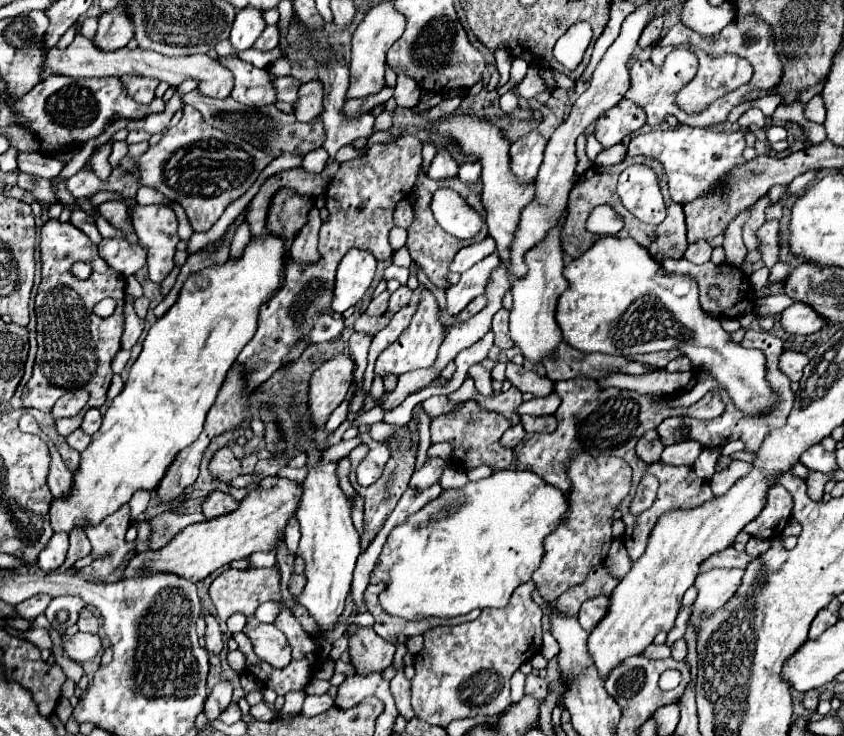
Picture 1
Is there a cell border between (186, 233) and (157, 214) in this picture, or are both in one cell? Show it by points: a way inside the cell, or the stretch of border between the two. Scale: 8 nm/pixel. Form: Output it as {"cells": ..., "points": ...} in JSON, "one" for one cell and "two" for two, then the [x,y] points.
{"cells":"two","points":[[169,206],[174,210],[174,213],[178,217],[177,233],[179,235],[180,241]]}

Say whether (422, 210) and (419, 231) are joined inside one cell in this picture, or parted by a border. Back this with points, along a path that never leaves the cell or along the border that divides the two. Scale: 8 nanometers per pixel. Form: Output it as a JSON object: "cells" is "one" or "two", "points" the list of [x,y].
{"cells":"one","points":[[424,221]]}

